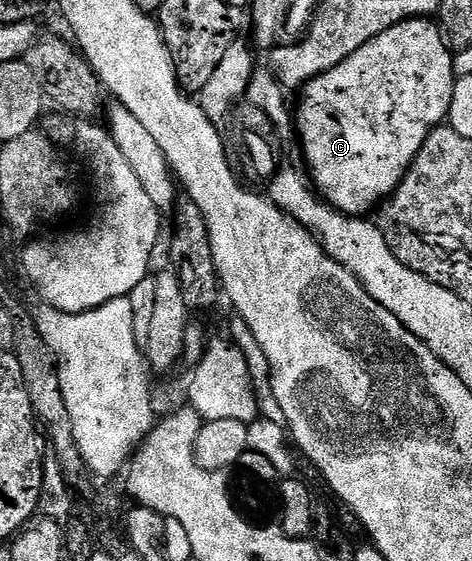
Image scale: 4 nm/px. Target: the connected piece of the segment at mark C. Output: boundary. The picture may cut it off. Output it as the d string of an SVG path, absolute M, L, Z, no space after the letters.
M412 18L387 28L387 32L383 32L379 36L375 36L375 40L363 44L363 48L359 48L359 52L347 56L347 60L343 60L338 66L323 72L317 78L312 78L303 87L303 93L300 95L300 97L302 96L301 107L295 110L295 133L300 139L301 153L307 167L307 173L318 195L324 201L344 214L350 216L369 216L396 192L403 180L403 176L411 168L419 148L423 148L429 133L432 130L436 130L438 126L448 119L449 109L451 108L451 96L453 95L453 83L455 81L453 60L454 55L451 53L449 45L445 42L445 37L441 35L440 25L428 18Z

